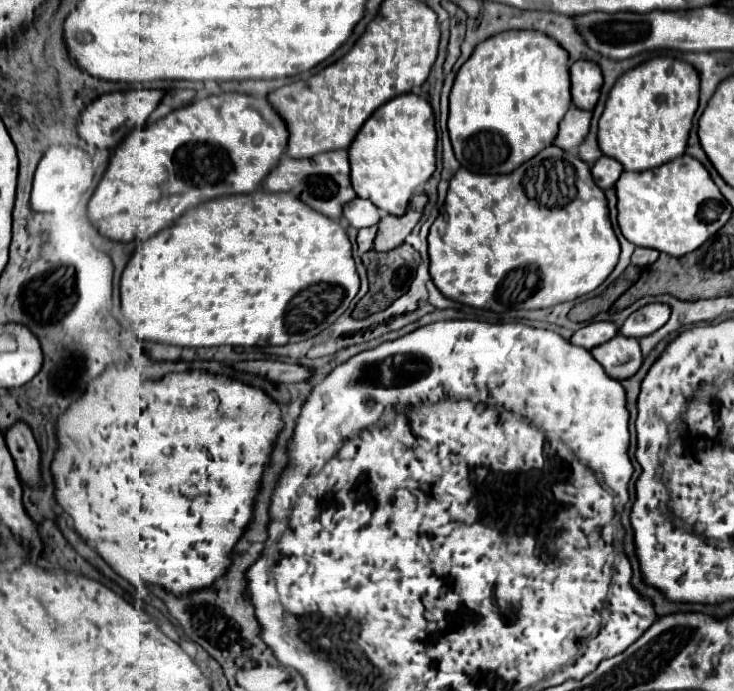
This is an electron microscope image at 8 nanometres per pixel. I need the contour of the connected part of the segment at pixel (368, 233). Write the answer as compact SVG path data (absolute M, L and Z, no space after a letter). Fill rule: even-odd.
M367 227L367 229L361 229L361 231L359 231L359 235L357 235L359 253L365 253L365 251L373 249L373 239L375 239L375 233L377 233L377 227Z

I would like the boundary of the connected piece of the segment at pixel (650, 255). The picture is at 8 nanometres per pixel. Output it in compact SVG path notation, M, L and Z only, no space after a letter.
M637 247L635 253L633 253L633 257L631 257L631 263L633 263L635 267L641 267L641 269L643 269L643 267L649 267L651 263L655 263L657 257L659 257L659 251Z

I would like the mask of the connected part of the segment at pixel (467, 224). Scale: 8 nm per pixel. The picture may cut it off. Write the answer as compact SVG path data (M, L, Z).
M549 145L539 155L535 155L533 159L529 159L527 163L523 163L519 169L515 169L509 175L473 175L467 169L459 169L449 183L445 211L435 219L435 223L431 225L431 231L429 231L429 259L431 259L431 263L429 263L431 279L445 297L465 303L465 305L471 305L471 307L503 313L509 307L513 307L513 309L553 307L557 303L573 301L581 295L595 291L611 275L611 271L615 269L615 263L619 261L619 241L617 241L611 221L609 221L607 199L605 199L603 191L593 183L589 165L585 161L581 161L575 153L569 153L555 145Z

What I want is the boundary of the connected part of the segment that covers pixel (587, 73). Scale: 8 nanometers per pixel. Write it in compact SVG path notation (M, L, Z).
M579 61L571 65L571 97L577 109L593 111L599 99L601 85L603 85L603 77L599 67L595 67L595 63Z

